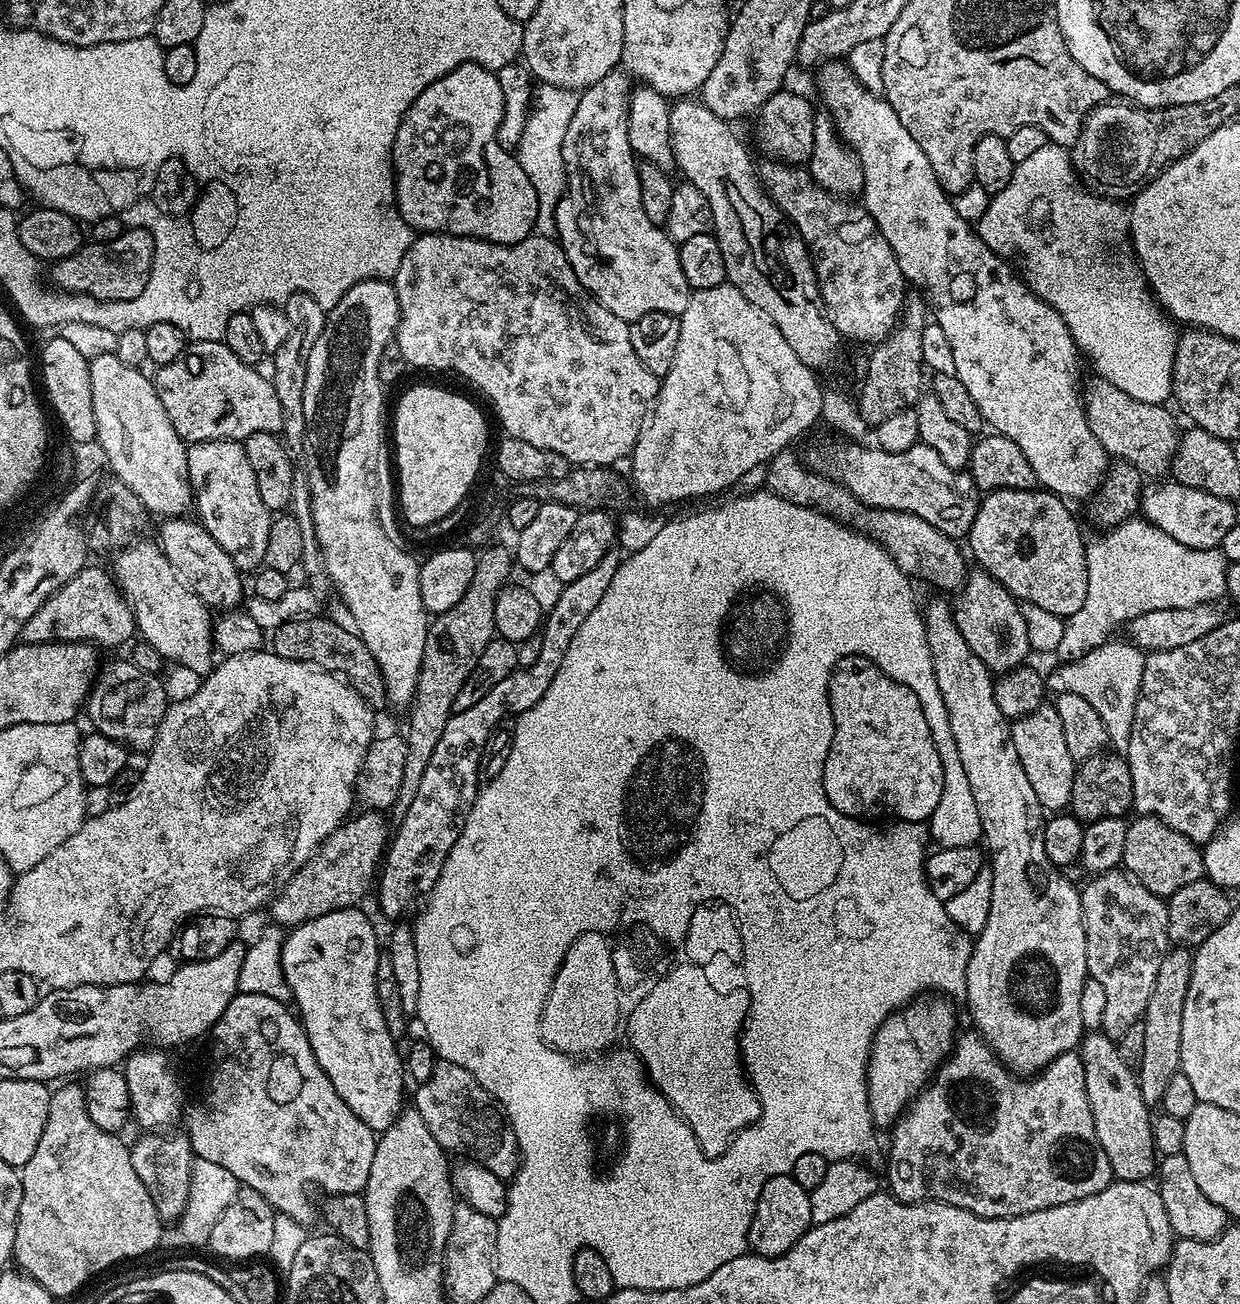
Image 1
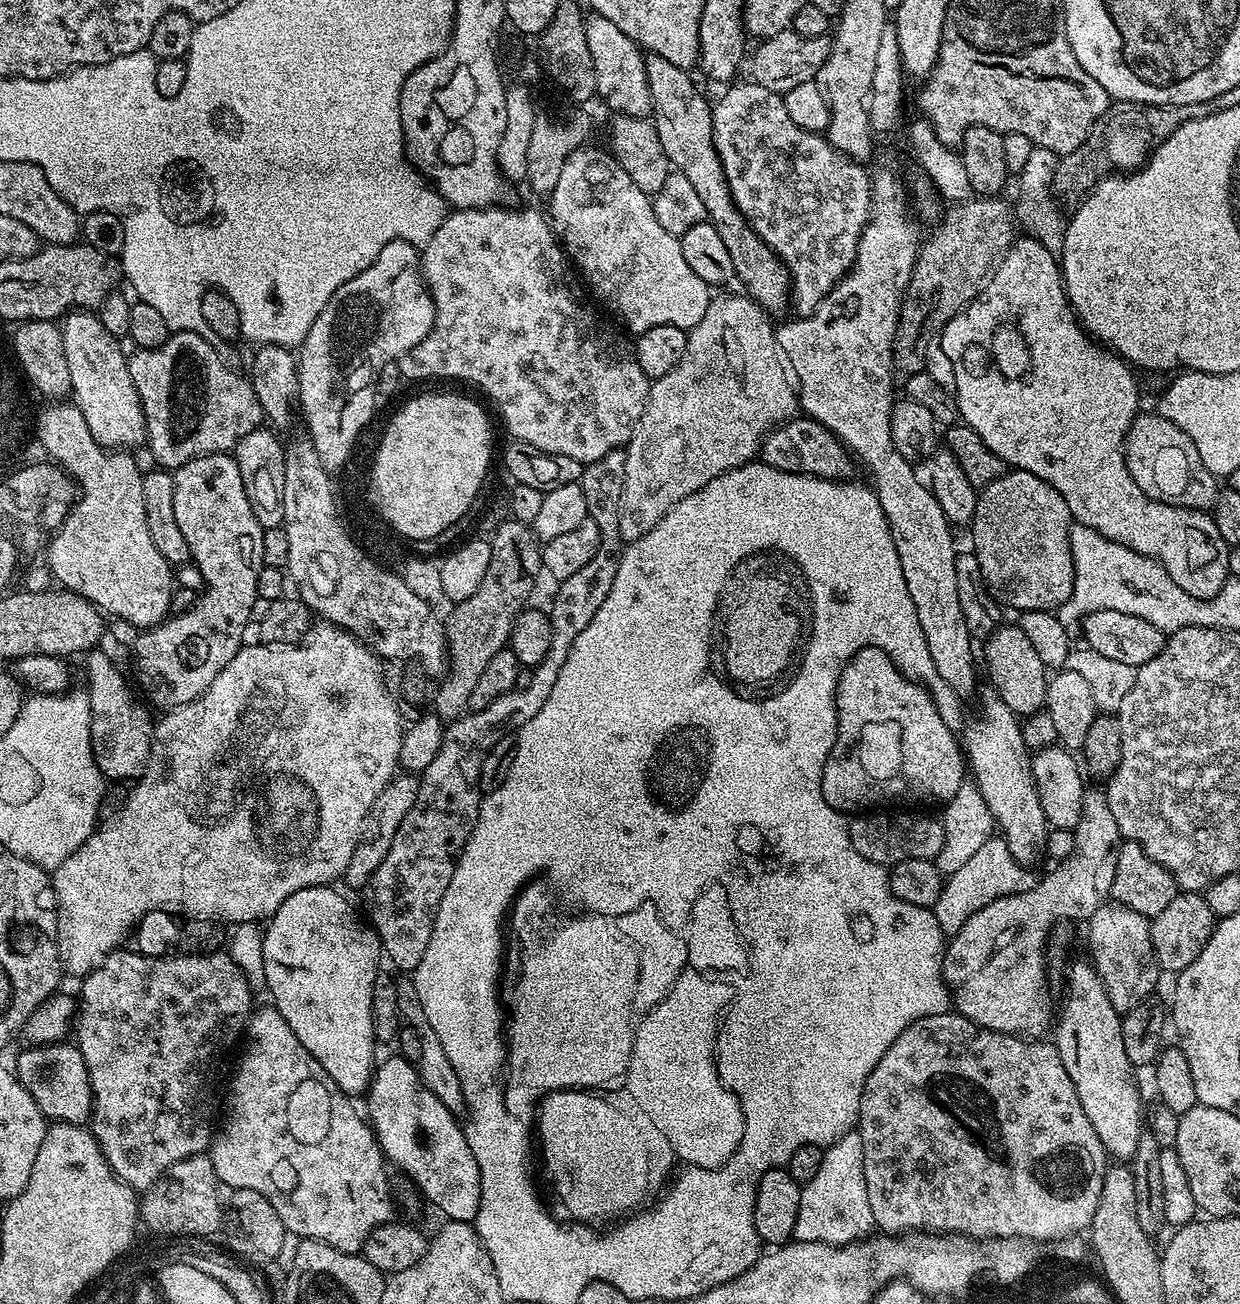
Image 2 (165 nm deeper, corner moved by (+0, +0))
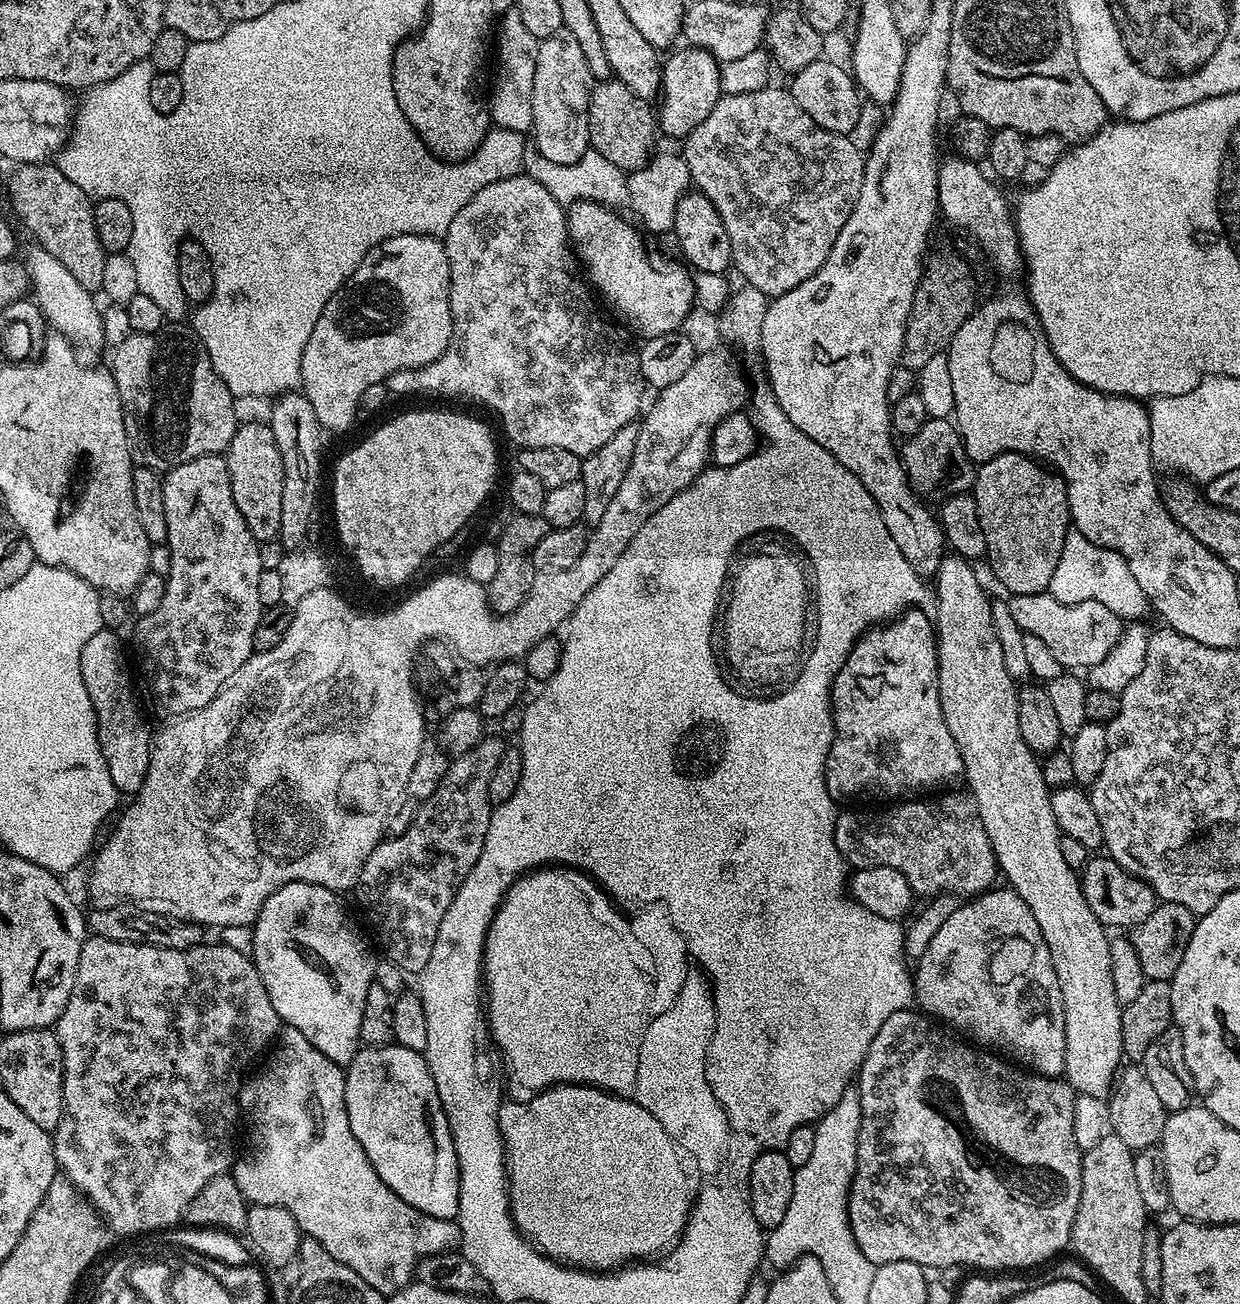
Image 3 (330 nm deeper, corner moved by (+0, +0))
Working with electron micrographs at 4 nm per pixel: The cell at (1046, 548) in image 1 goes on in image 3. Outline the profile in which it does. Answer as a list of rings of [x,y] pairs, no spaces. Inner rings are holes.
[[[1008,452],[1008,458],[1004,458],[1002,464],[1006,466],[1004,476],[990,480],[982,476],[982,480],[976,480],[971,489],[972,497],[978,506],[978,518],[982,522],[984,541],[988,547],[986,560],[992,563],[993,574],[1000,579],[1001,586],[1008,594],[1038,596],[1048,592],[1050,582],[1054,578],[1054,570],[1058,570],[1058,558],[1062,558],[1062,546],[1066,546],[1066,538],[1070,531],[1068,491],[1064,489],[1059,475],[1051,471],[1043,472],[1040,469],[1043,467],[1023,452]]]

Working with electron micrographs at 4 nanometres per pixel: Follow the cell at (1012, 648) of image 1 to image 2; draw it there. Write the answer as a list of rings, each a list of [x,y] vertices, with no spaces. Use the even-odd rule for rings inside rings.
[[[1015,623],[1008,624],[1005,628],[997,627],[992,635],[983,641],[982,648],[984,648],[983,663],[984,660],[988,663],[987,683],[1000,695],[1002,702],[1006,702],[1006,706],[1010,706],[1012,713],[1018,718],[1023,718],[1041,711],[1045,707],[1044,695],[1048,689],[1050,672],[1044,667],[1042,658],[1038,658],[1037,652],[1034,651],[1034,645],[1026,639],[1026,634],[1022,634],[1020,627]]]

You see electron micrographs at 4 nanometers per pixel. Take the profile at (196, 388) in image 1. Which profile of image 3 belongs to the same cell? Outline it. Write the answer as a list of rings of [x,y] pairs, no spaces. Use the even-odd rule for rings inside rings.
[[[191,331],[128,334],[112,356],[110,371],[124,408],[128,425],[128,447],[141,468],[155,468],[164,474],[199,456],[220,454],[227,449],[238,427],[236,408],[228,383],[218,375],[202,342]]]

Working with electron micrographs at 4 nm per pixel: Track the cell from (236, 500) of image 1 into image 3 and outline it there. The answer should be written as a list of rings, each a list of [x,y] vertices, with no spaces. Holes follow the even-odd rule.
[[[213,454],[210,456],[199,456],[190,462],[178,465],[171,469],[163,477],[164,497],[166,498],[166,526],[168,527],[168,539],[166,545],[170,550],[170,570],[164,585],[164,597],[162,606],[154,610],[154,614],[141,616],[136,624],[136,660],[140,663],[140,672],[148,683],[148,692],[156,703],[156,708],[168,718],[183,718],[199,708],[205,708],[213,698],[221,692],[228,679],[254,655],[252,643],[254,642],[254,630],[258,626],[258,618],[262,611],[258,602],[258,574],[262,571],[260,566],[260,553],[258,541],[252,537],[242,514],[238,514],[238,506],[234,506],[234,494],[230,490],[230,474],[228,473],[228,462],[223,455]]]

